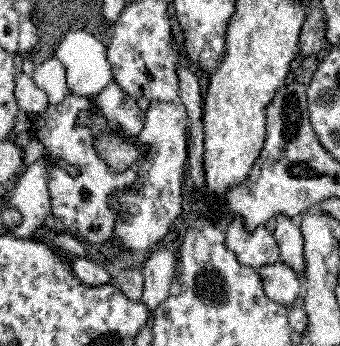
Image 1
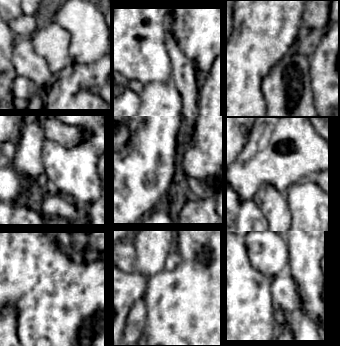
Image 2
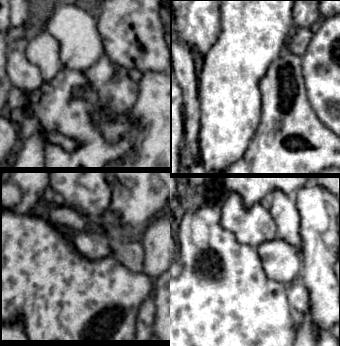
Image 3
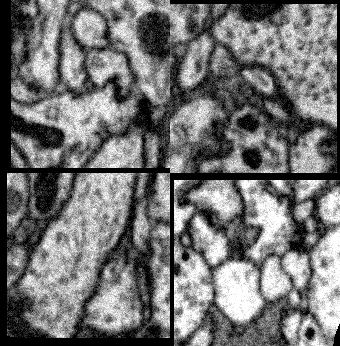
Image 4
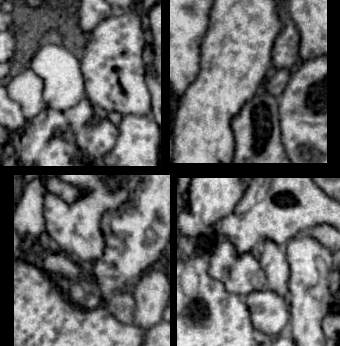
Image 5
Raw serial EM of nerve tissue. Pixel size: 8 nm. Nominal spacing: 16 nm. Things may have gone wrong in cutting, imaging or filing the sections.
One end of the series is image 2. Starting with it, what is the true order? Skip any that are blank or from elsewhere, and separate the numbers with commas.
2, 5, 3, 1, 4

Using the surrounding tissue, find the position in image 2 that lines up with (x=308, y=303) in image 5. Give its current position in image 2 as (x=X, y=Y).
(x=306, y=242)

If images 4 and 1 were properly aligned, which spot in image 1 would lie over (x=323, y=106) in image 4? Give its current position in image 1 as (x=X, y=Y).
(x=24, y=257)

